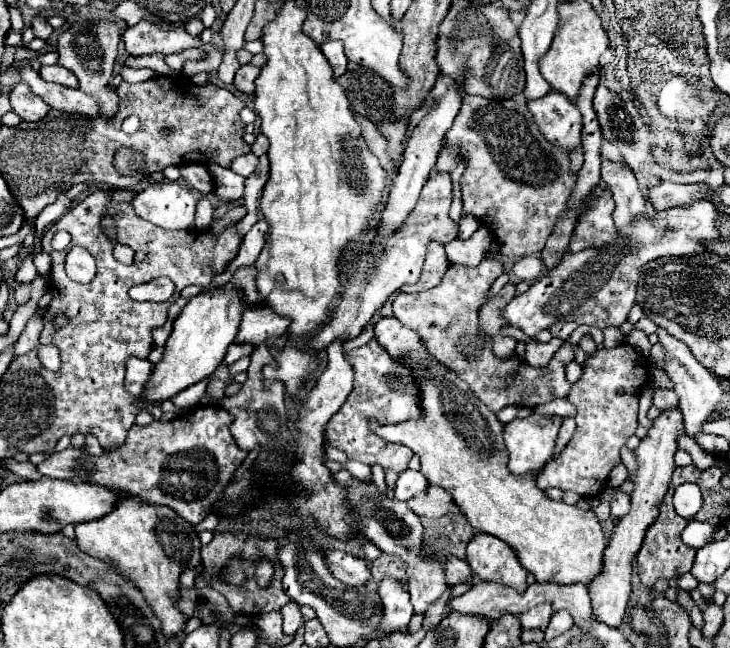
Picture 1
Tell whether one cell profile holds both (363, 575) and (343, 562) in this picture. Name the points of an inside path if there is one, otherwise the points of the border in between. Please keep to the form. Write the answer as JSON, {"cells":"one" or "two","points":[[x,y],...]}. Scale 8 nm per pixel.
{"cells":"one","points":[[355,567]]}

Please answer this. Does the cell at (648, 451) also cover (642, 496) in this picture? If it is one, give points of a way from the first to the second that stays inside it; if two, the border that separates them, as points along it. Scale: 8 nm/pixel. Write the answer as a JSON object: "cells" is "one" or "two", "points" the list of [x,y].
{"cells":"one","points":[[647,474]]}

